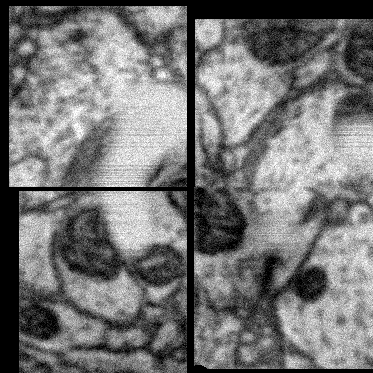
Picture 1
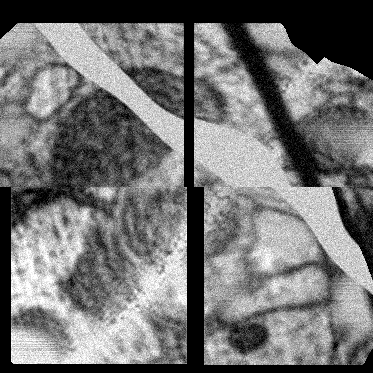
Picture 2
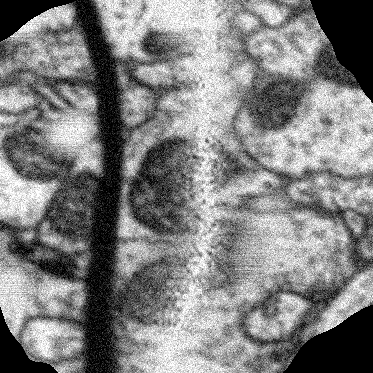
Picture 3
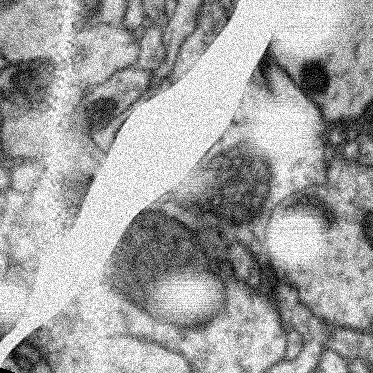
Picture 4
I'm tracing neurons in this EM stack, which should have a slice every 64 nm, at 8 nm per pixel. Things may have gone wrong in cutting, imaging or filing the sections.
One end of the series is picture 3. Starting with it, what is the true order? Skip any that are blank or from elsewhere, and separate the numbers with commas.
3, 4, 1, 2

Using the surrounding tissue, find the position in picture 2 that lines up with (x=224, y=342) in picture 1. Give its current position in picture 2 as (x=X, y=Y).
(x=127, y=354)

